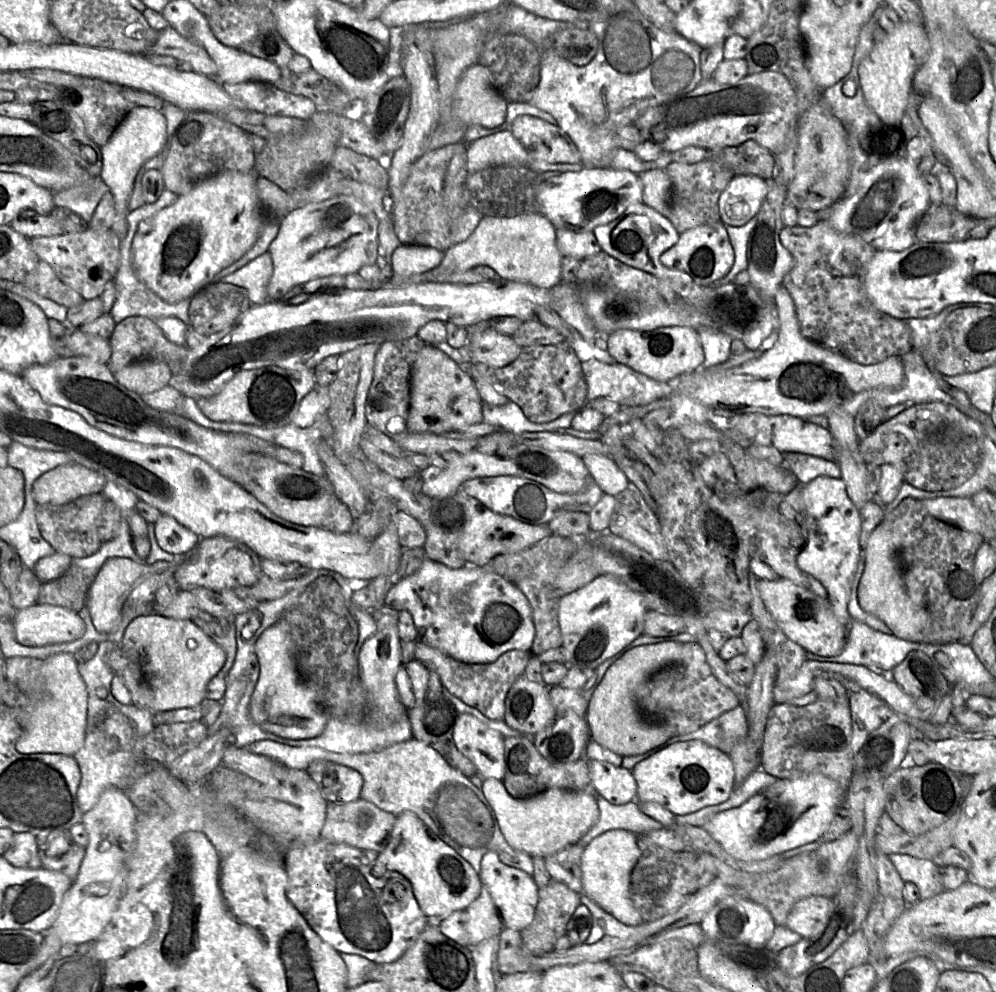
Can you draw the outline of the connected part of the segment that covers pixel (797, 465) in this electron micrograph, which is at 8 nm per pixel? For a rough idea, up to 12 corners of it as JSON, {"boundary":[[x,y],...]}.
{"boundary":[[796,452],[784,454],[802,485],[819,476],[841,477],[834,460]]}

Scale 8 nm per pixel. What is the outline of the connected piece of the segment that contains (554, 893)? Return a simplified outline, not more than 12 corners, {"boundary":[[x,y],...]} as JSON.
{"boundary":[[550,880],[539,889],[534,918],[520,931],[526,950],[555,950],[580,894]]}

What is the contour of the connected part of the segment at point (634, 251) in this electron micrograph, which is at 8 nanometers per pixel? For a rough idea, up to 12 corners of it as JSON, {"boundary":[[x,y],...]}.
{"boundary":[[643,202],[593,233],[604,252],[660,280],[694,282],[662,254],[681,234]]}

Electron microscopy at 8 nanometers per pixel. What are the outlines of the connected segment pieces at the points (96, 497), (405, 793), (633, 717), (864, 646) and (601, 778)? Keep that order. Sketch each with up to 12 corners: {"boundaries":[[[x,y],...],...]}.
{"boundaries":[[[93,493],[60,506],[37,505],[42,537],[73,559],[103,543]],[[414,738],[342,753],[260,740],[245,749],[306,771],[356,770],[360,797],[416,814],[479,873],[486,853],[531,878],[481,788]],[[684,642],[635,647],[588,702],[590,740],[622,757],[674,737],[645,720],[648,678],[684,658]],[[852,621],[837,656],[806,651],[807,660],[861,665],[891,674],[911,651],[933,659],[944,675],[944,643],[911,642]],[[605,761],[589,764],[597,796],[614,805],[636,800],[631,770]]]}

